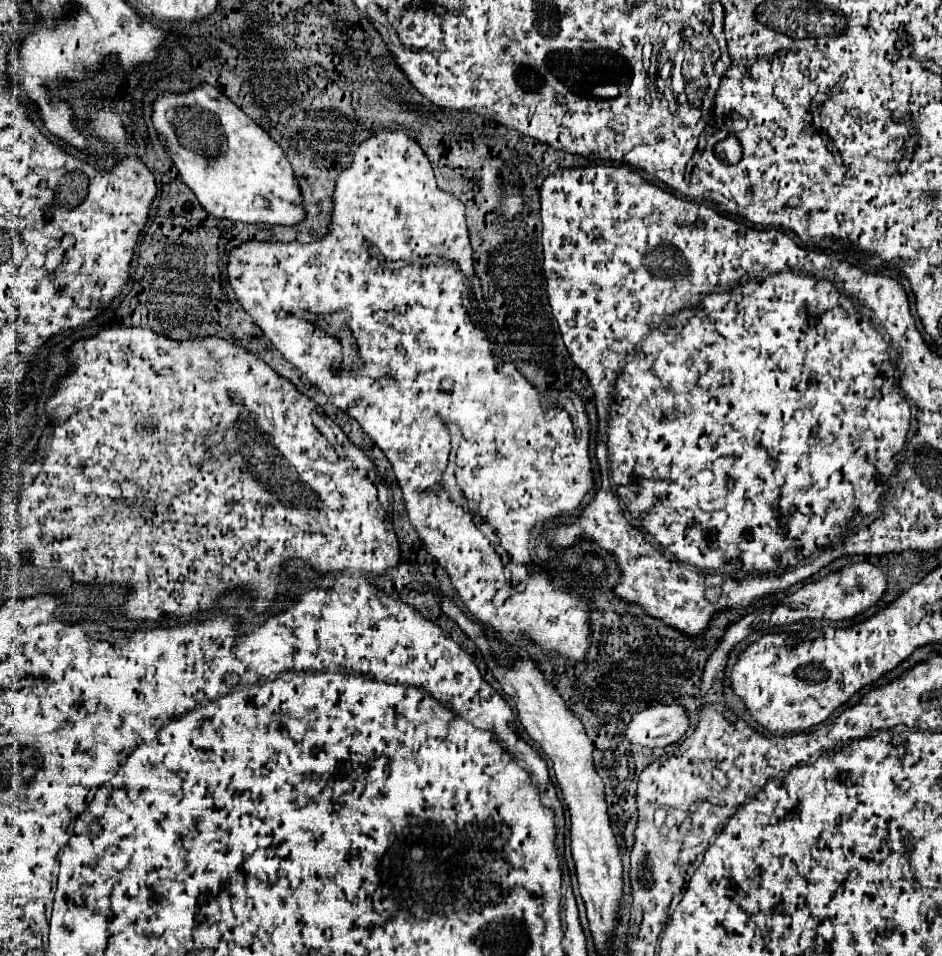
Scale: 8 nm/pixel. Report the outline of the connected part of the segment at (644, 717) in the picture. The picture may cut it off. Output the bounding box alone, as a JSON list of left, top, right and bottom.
[626,705,688,747]

